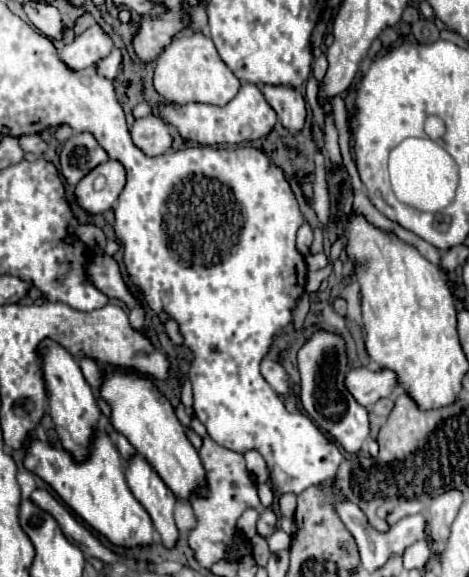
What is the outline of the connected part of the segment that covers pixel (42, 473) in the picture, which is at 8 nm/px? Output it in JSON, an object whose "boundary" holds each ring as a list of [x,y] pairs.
{"boundary":[[[95,434],[93,450],[81,464],[77,464],[63,448],[35,440],[25,454],[25,468],[45,480],[77,516],[81,516],[95,532],[103,534],[113,546],[135,548],[153,544],[151,518],[131,494],[125,482],[121,456],[107,434]]]}

